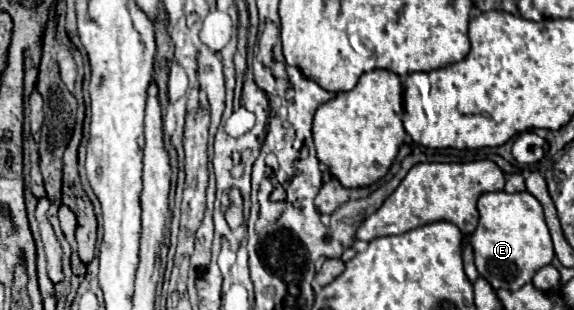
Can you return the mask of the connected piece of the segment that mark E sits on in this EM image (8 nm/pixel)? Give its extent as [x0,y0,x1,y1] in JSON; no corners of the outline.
[470,190,554,290]

